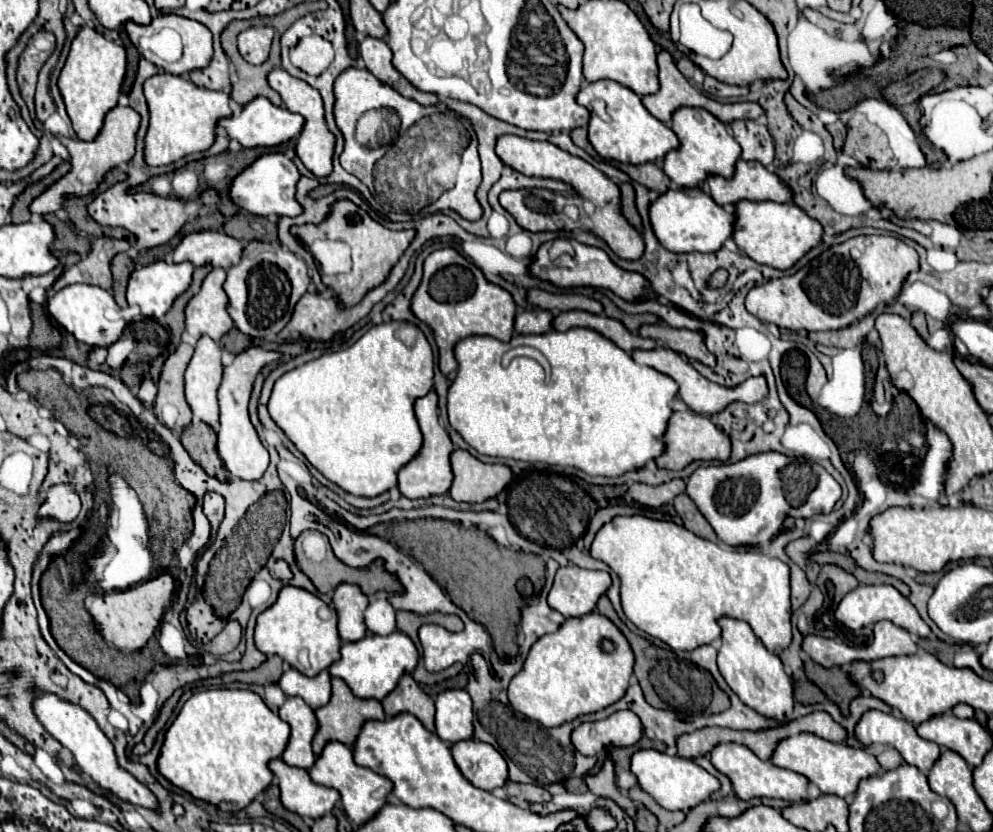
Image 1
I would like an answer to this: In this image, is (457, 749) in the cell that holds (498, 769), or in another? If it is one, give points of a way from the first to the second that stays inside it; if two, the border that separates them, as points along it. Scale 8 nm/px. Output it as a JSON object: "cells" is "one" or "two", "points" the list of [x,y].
{"cells":"one","points":[[493,761]]}

